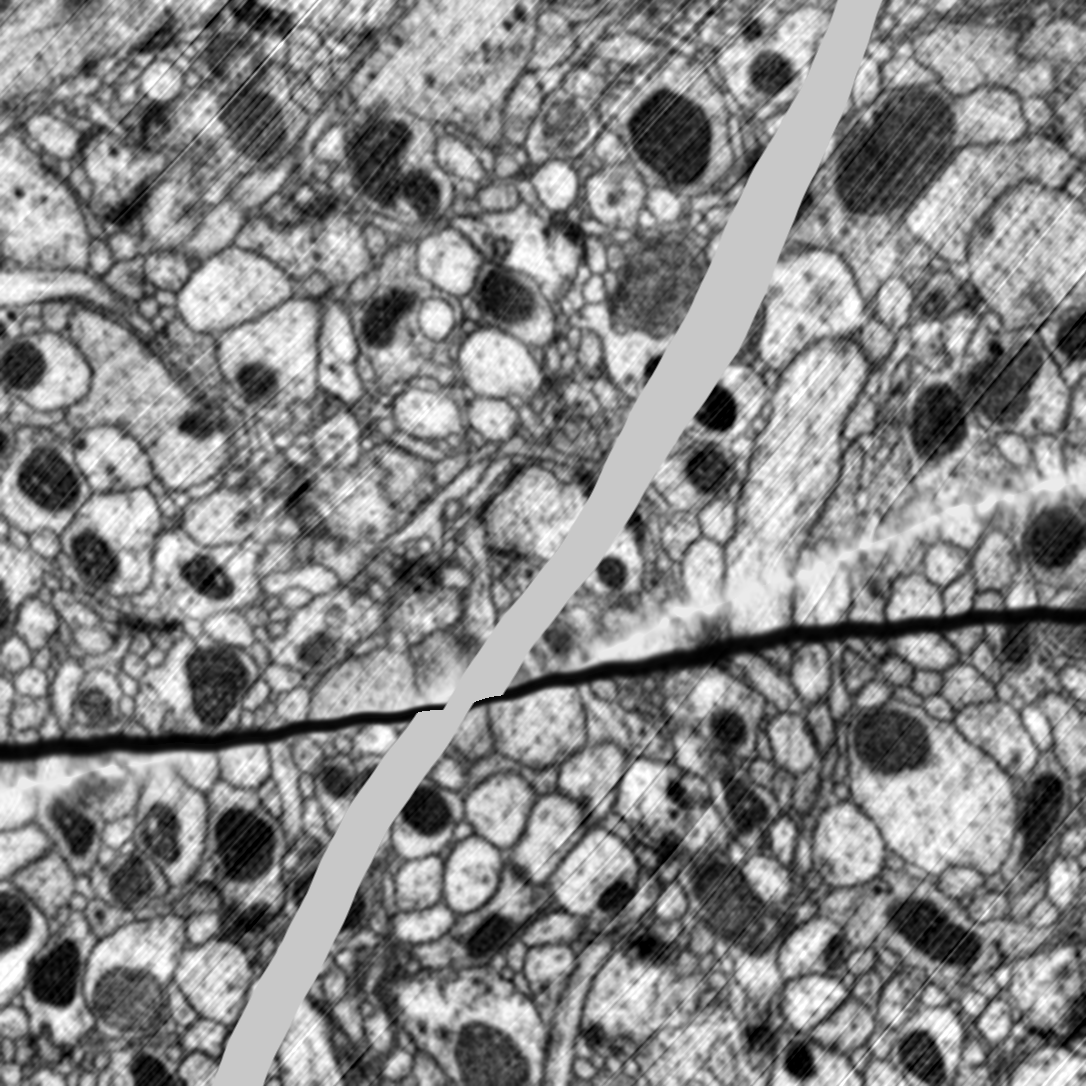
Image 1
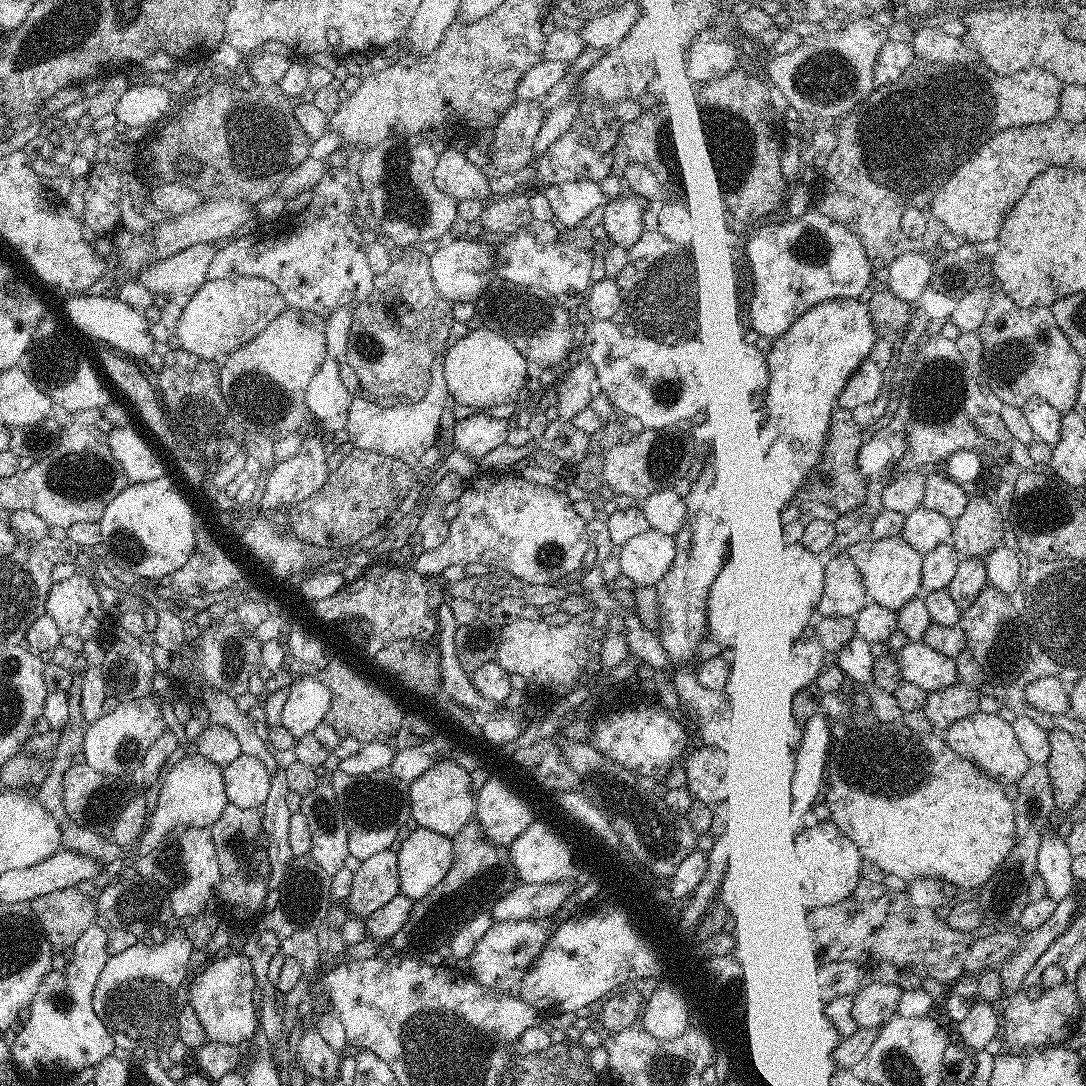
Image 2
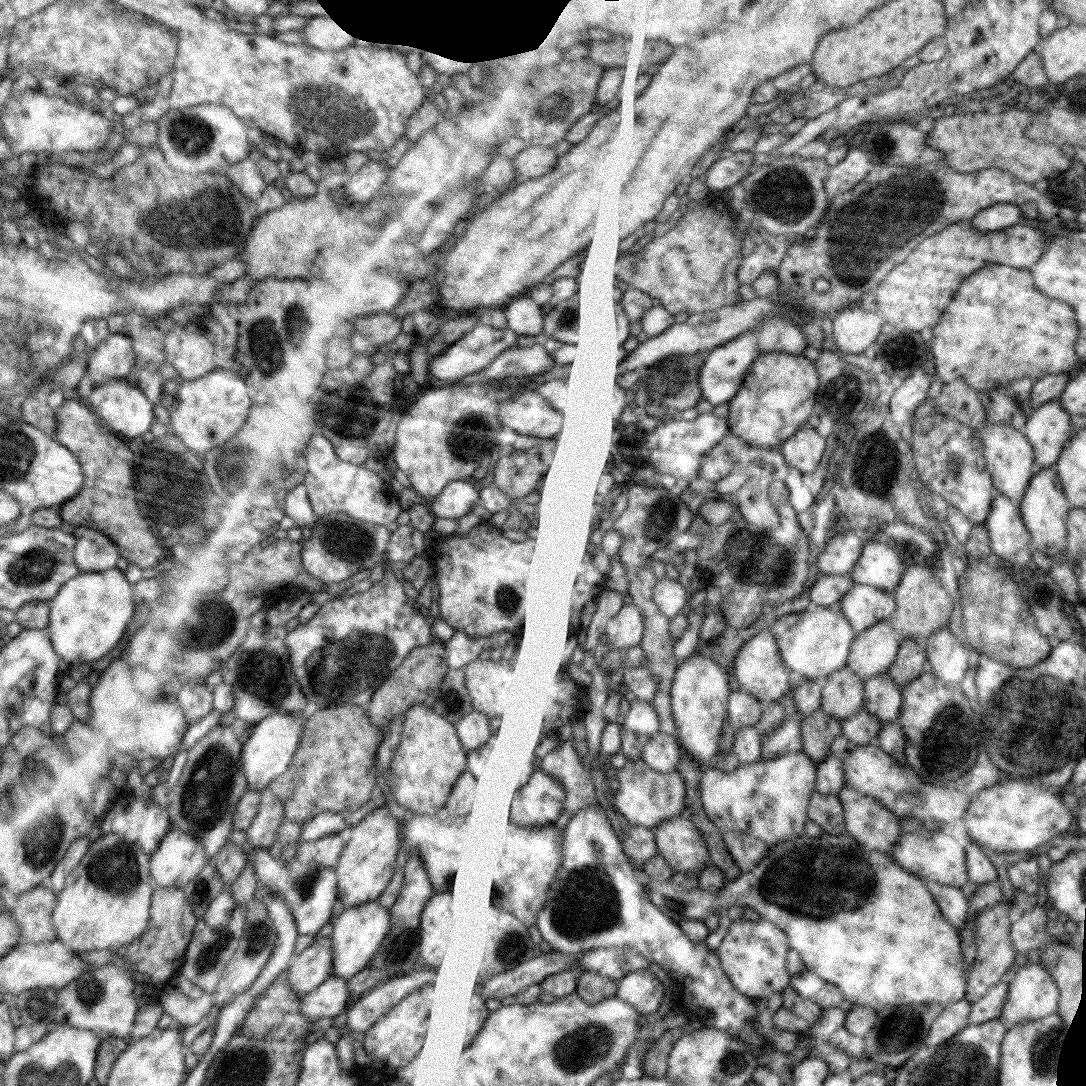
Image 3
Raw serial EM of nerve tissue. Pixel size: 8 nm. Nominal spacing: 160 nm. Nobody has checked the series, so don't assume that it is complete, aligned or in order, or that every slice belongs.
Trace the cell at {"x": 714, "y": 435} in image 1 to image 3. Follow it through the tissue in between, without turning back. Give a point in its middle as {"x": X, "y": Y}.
{"x": 680, "y": 448}

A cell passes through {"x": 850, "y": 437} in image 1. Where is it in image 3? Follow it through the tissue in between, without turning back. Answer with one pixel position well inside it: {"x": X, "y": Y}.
{"x": 804, "y": 449}

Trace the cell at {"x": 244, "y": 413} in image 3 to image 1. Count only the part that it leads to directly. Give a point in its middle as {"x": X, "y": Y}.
{"x": 237, "y": 285}

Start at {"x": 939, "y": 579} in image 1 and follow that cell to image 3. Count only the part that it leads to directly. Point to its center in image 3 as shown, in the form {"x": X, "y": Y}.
{"x": 863, "y": 606}

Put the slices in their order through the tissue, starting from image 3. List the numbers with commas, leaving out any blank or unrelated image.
3, 2, 1

